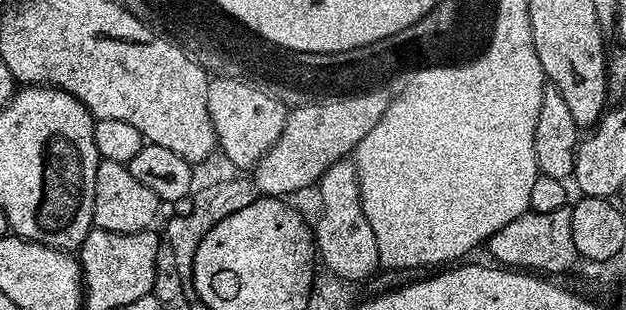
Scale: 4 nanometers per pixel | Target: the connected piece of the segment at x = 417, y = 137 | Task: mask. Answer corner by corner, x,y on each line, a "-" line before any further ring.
524,37
524,53
482,53
476,58
476,65
472,67
464,67
461,70
441,70
434,69
426,72
426,74
418,75
414,78
414,82
410,83
409,90
398,99
393,106
391,106
389,114
385,114
380,118
378,124
369,130
368,135
359,142
358,147
355,147
352,152
354,167
358,170
358,188
360,189
360,197
362,198
362,208
364,209
364,217
368,217
368,225
372,225
372,233
376,233
376,249
378,250
379,264
386,271
405,271
407,273
413,272
413,267
430,267
426,269
434,269
439,265
450,265
455,261
462,261
467,258
466,255
473,247
478,247
485,244
492,237
492,233
496,233
500,229
504,229
504,225
508,225
508,221
516,221
516,217
520,217
526,211
530,210
529,195
532,194
532,185
536,181
536,177
540,174
538,169
538,162
536,161
536,121
540,117
540,101
544,97
544,89
548,85
548,80
544,69
540,65
540,57
536,53
536,45
533,37

